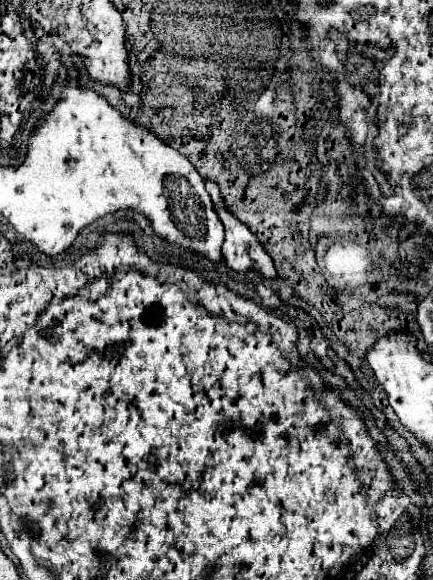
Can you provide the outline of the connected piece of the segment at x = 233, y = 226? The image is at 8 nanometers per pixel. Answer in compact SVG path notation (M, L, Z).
M205 180L205 188L211 194L215 202L215 210L225 226L225 242L223 242L225 264L241 274L255 270L261 278L275 280L277 270L273 266L273 260L261 246L261 242L255 238L255 234L251 234L251 230L243 222L239 222L233 214L229 214L229 210L223 204L223 198L219 196L219 188L215 186L215 182Z

